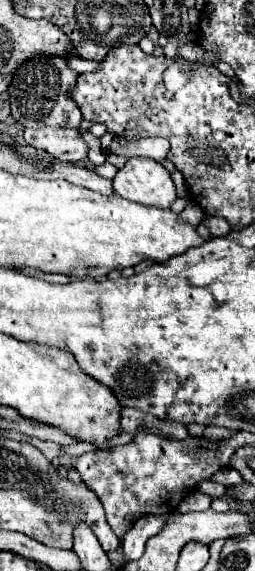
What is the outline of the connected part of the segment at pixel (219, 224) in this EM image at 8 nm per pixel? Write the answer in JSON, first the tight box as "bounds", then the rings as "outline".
{"bounds":[204,216,230,236],"outline":[[[206,216],[204,224],[208,226],[212,236],[224,236],[224,234],[230,232],[230,224],[224,218],[220,218],[220,216]]]}

